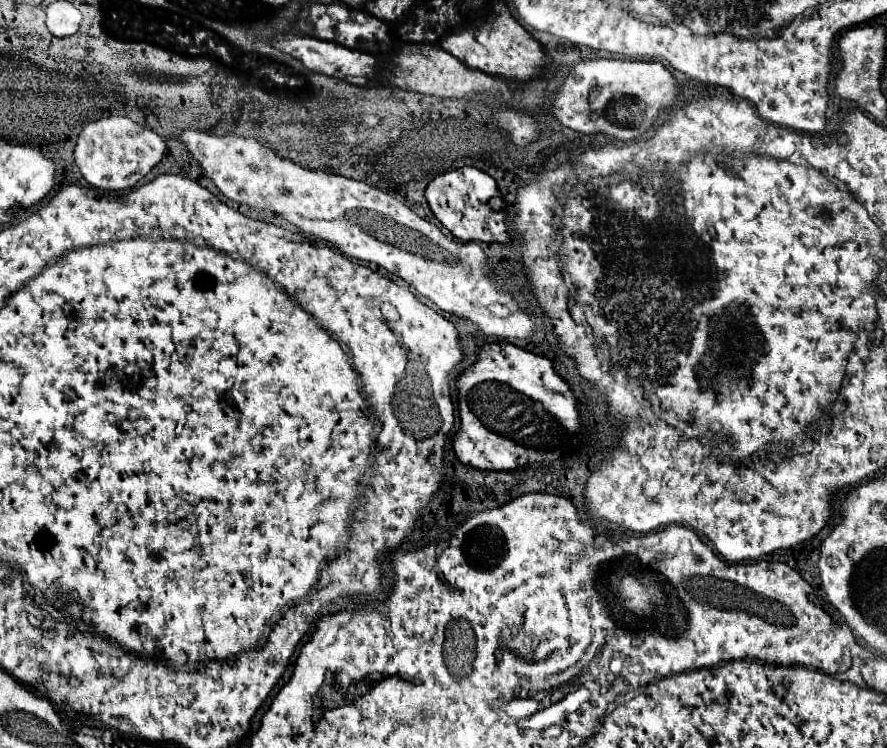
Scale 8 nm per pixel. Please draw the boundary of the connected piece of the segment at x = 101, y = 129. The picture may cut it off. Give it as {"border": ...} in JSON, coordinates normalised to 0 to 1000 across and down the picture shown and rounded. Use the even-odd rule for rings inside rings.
{"border":[[[121,156],[103,162],[94,170],[85,194],[85,218],[94,237],[109,253],[139,255],[148,253],[157,239],[161,239],[172,221],[182,215],[186,205],[186,189],[170,172],[143,159],[143,156]]]}

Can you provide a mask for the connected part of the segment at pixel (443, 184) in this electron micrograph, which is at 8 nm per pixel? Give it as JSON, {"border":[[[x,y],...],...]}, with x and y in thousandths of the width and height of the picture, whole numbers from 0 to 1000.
{"border":[[[520,223],[490,237],[481,253],[479,263],[488,287],[520,322],[542,322],[542,325],[574,325],[572,282],[569,269],[560,253],[560,245],[549,231],[536,223]]]}

